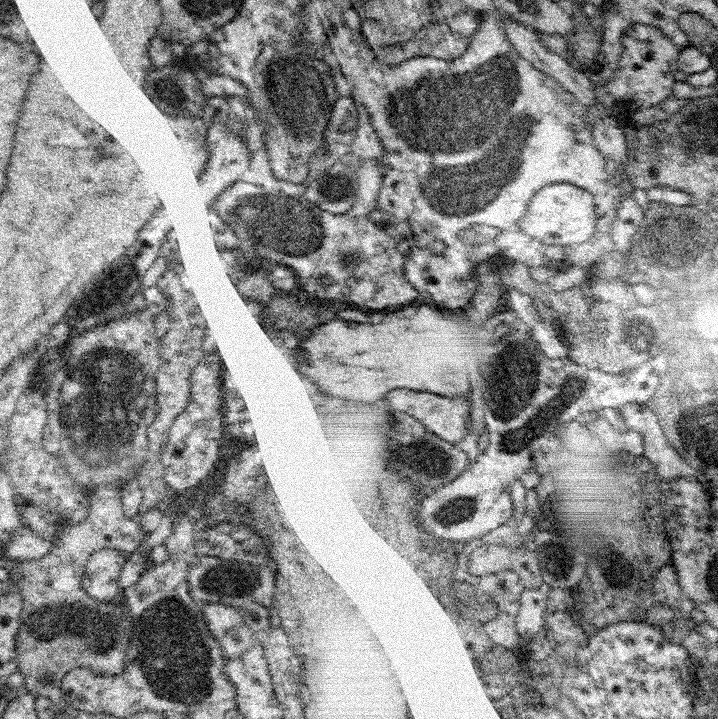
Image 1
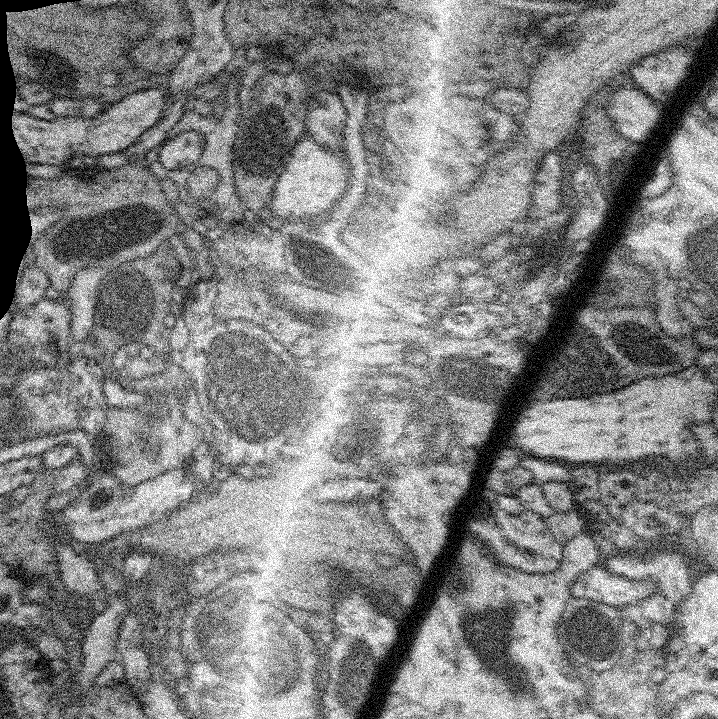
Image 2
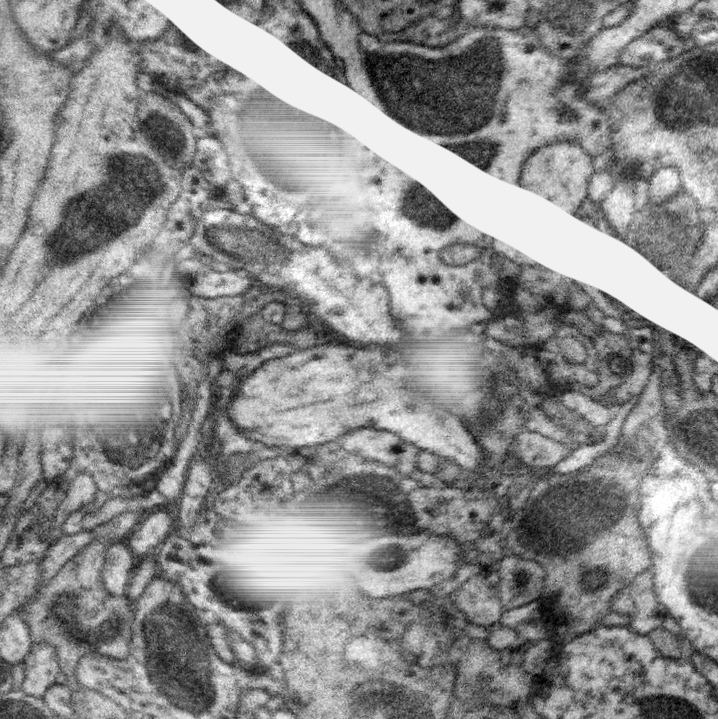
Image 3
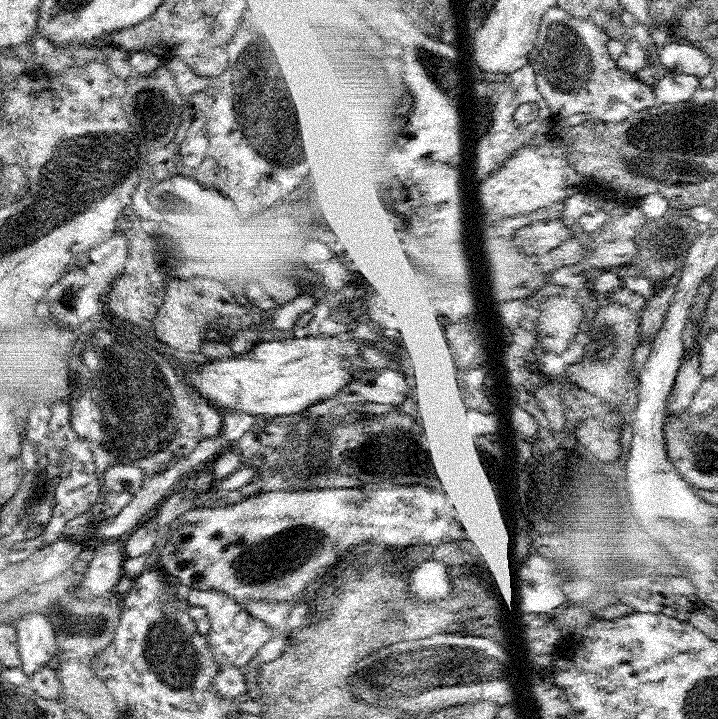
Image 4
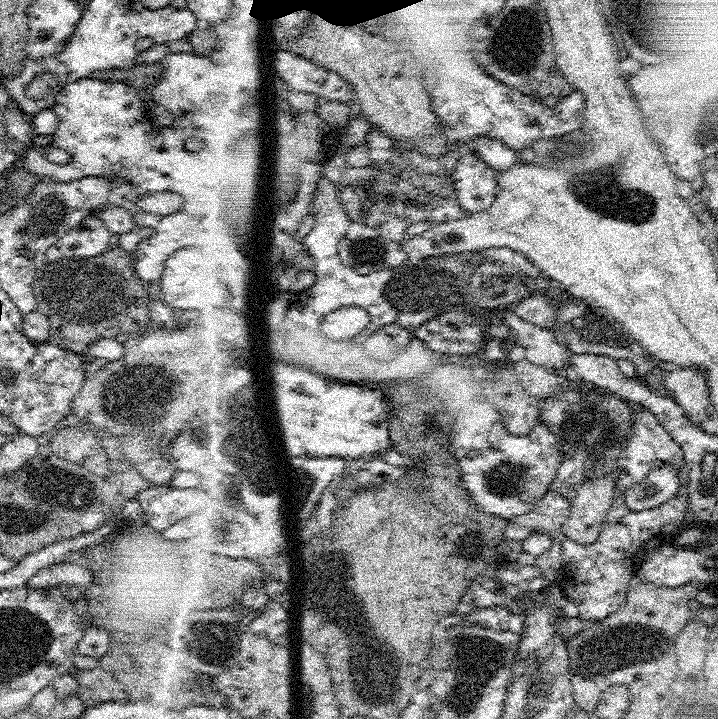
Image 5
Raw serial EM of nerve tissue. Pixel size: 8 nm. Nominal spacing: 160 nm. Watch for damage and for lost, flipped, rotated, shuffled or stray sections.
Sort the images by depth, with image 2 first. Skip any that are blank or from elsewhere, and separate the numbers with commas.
2, 4, 3, 1, 5

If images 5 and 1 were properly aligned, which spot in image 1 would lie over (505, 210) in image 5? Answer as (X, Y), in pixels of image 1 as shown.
(210, 152)

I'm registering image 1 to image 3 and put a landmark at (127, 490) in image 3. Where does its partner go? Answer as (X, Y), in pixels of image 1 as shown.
(104, 503)

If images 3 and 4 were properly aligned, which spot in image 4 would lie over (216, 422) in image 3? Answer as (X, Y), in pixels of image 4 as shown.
(232, 399)

